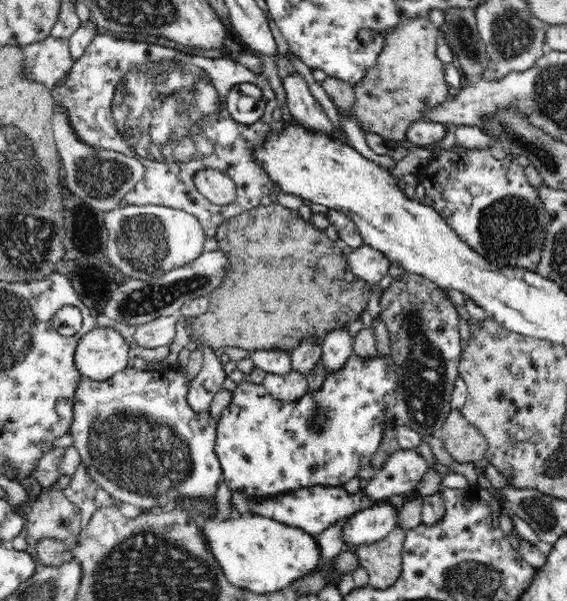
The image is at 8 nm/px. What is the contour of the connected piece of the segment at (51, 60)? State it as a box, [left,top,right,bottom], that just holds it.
[24,35,74,89]

